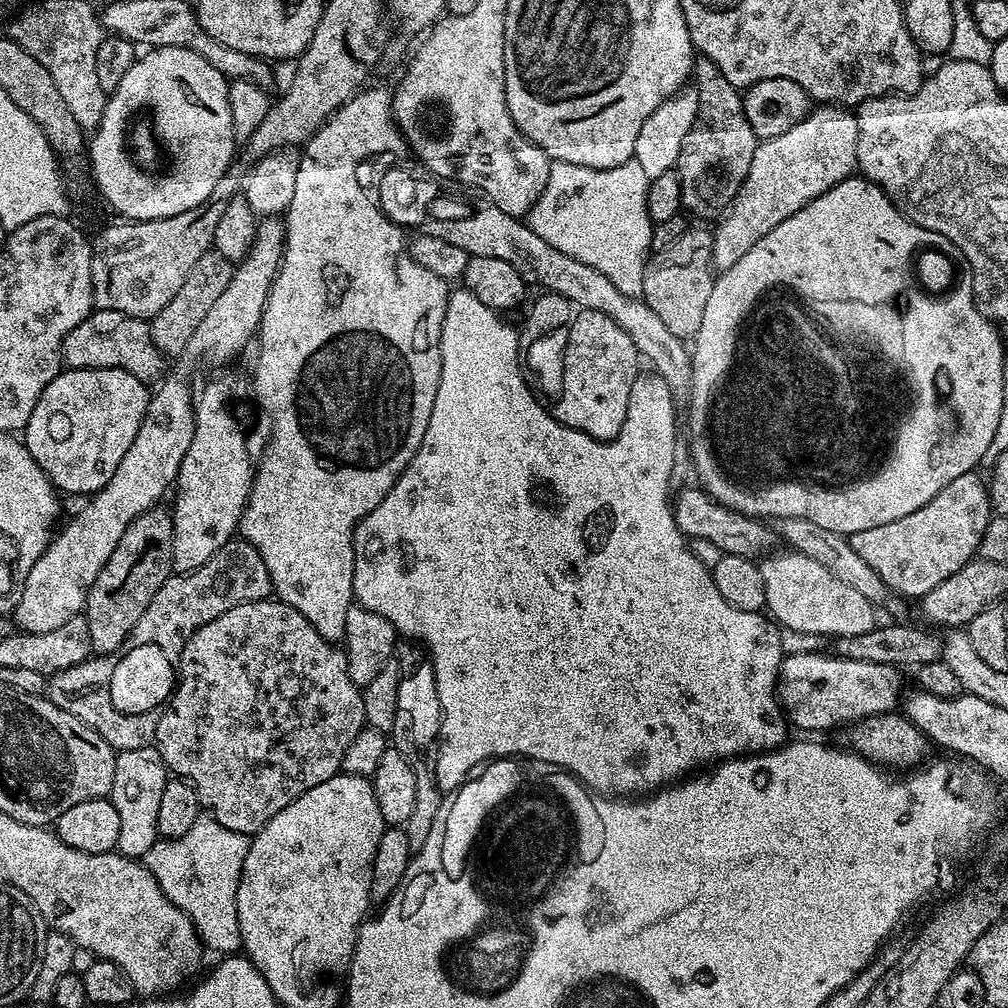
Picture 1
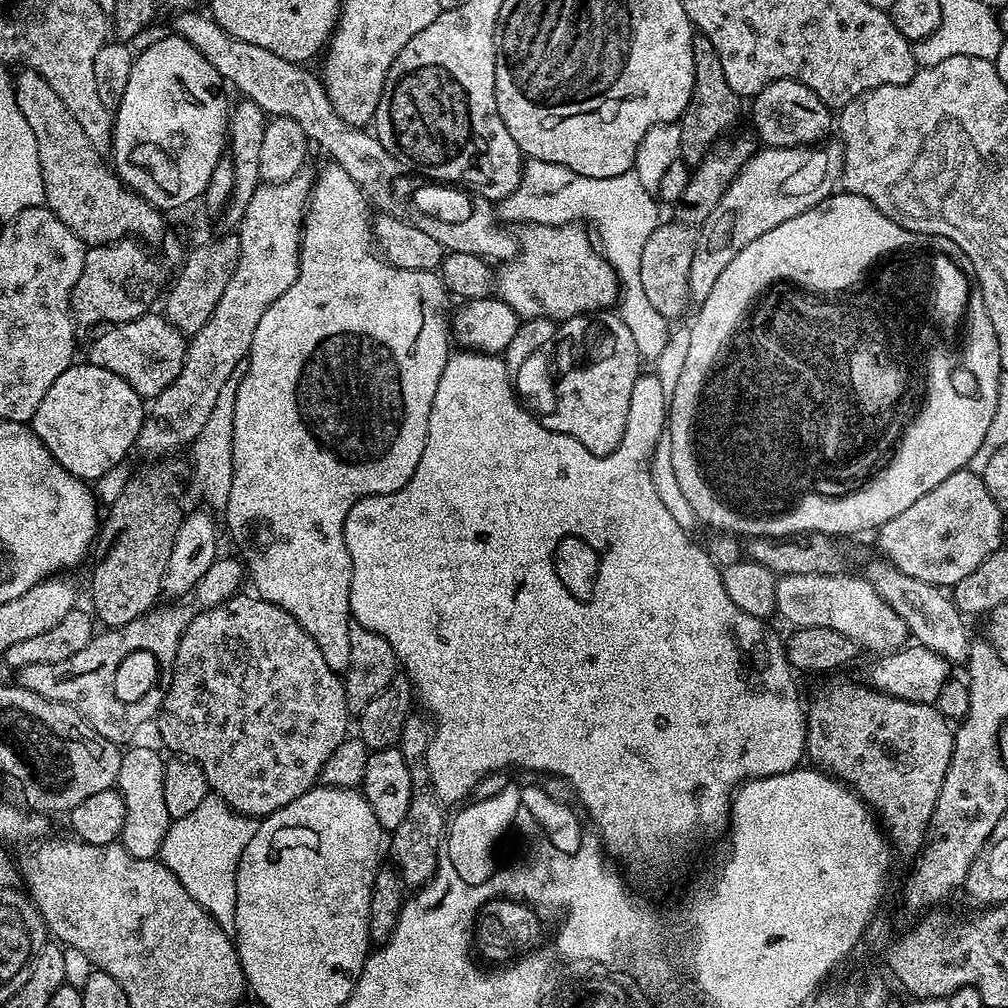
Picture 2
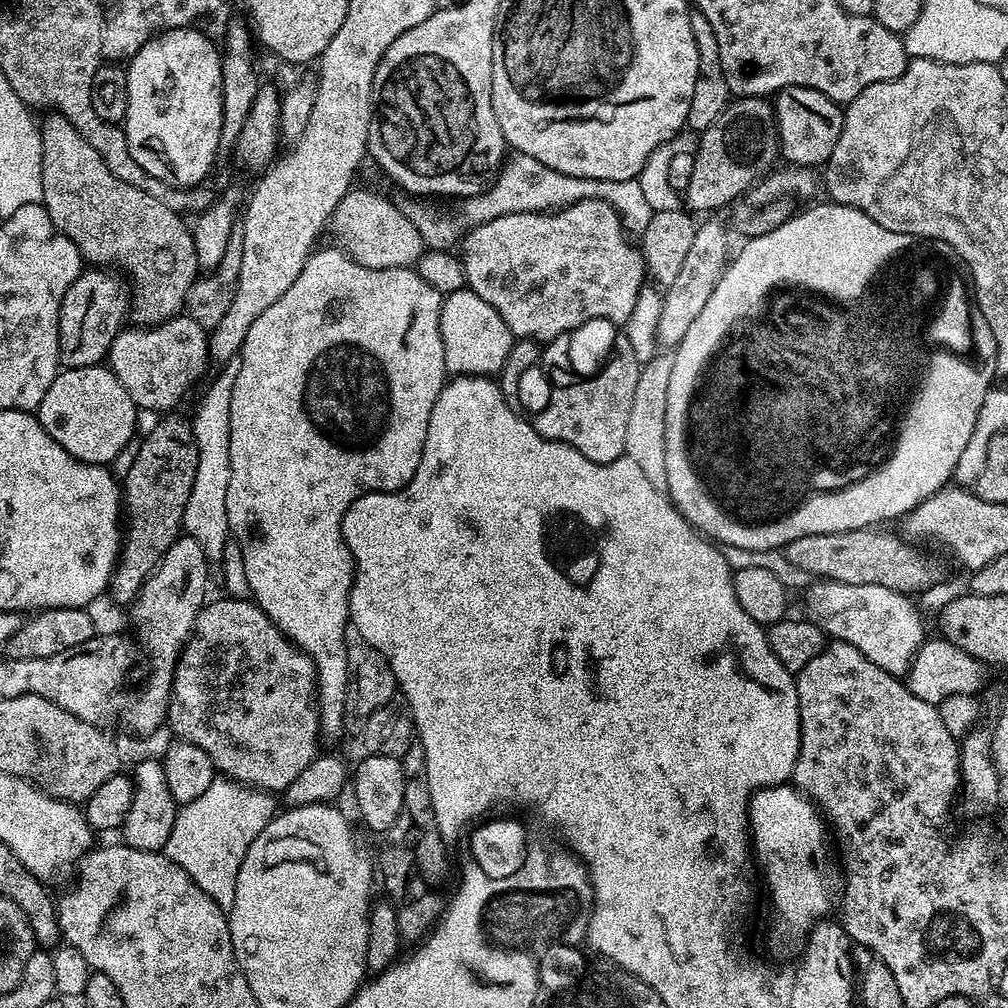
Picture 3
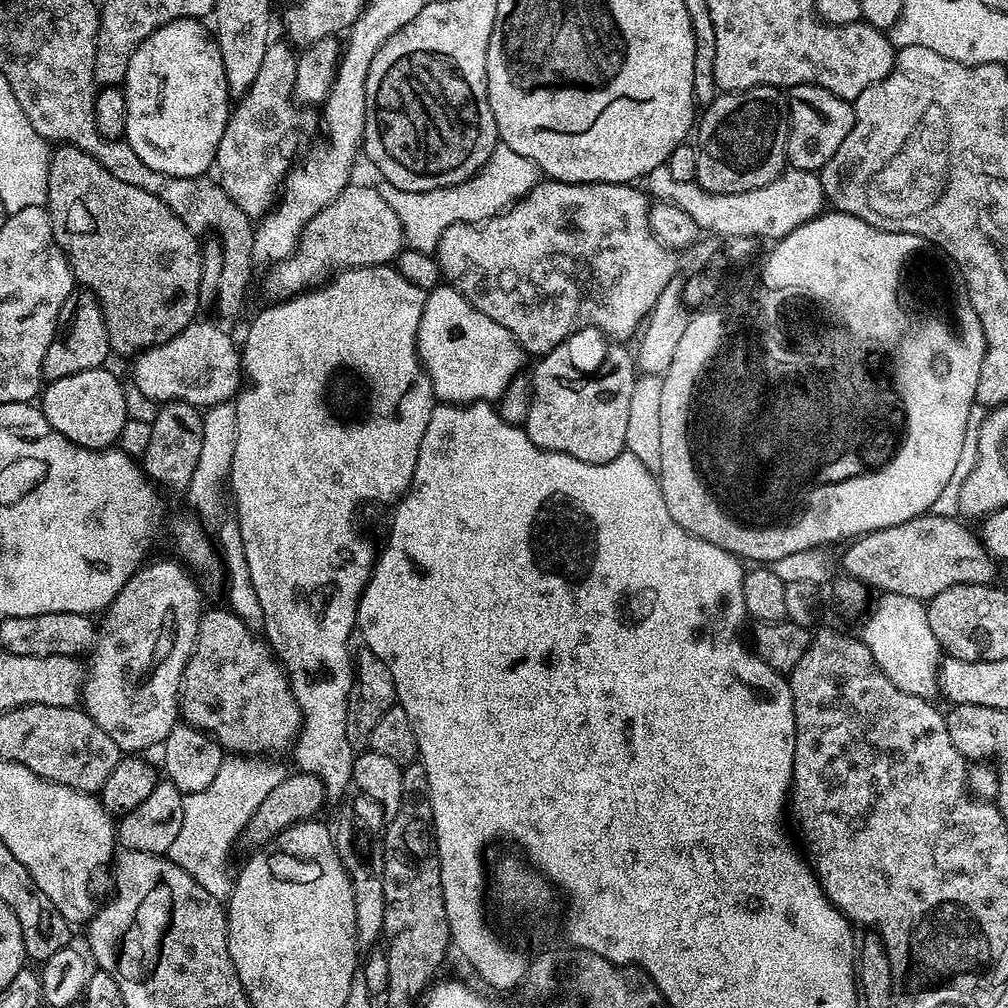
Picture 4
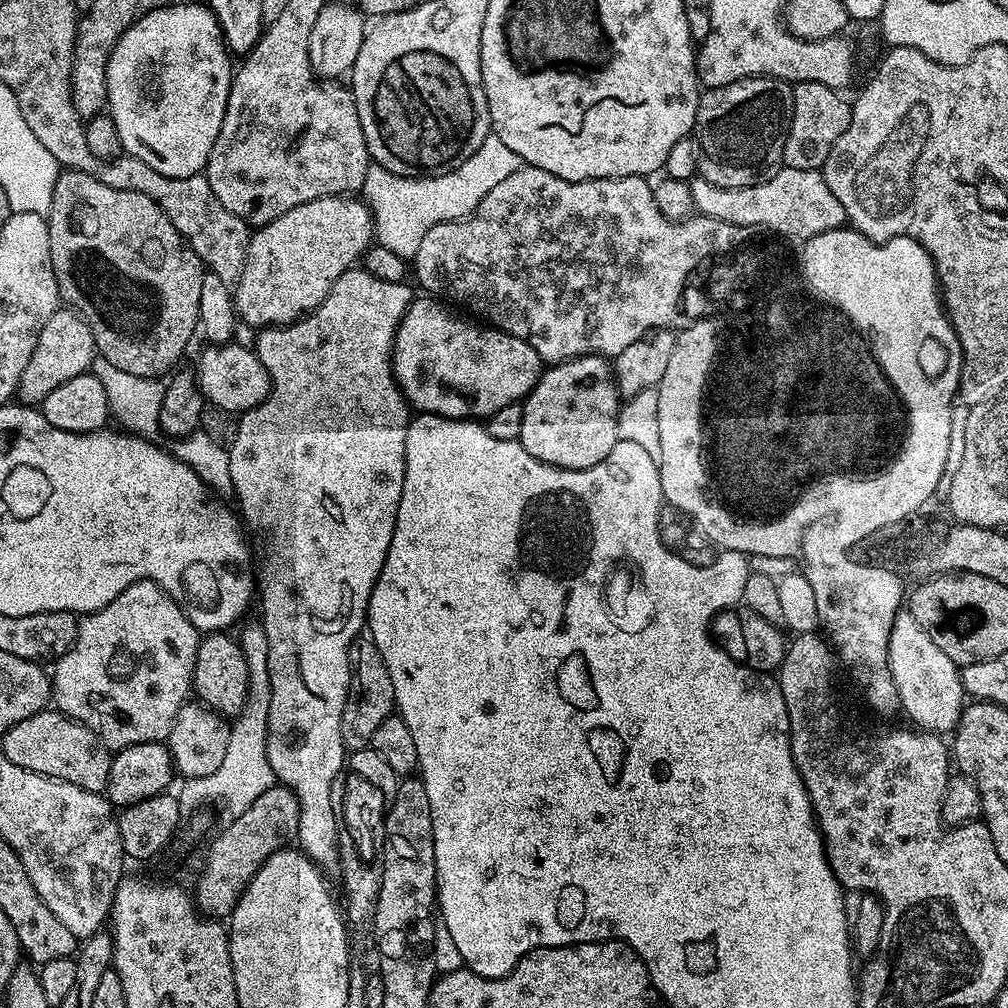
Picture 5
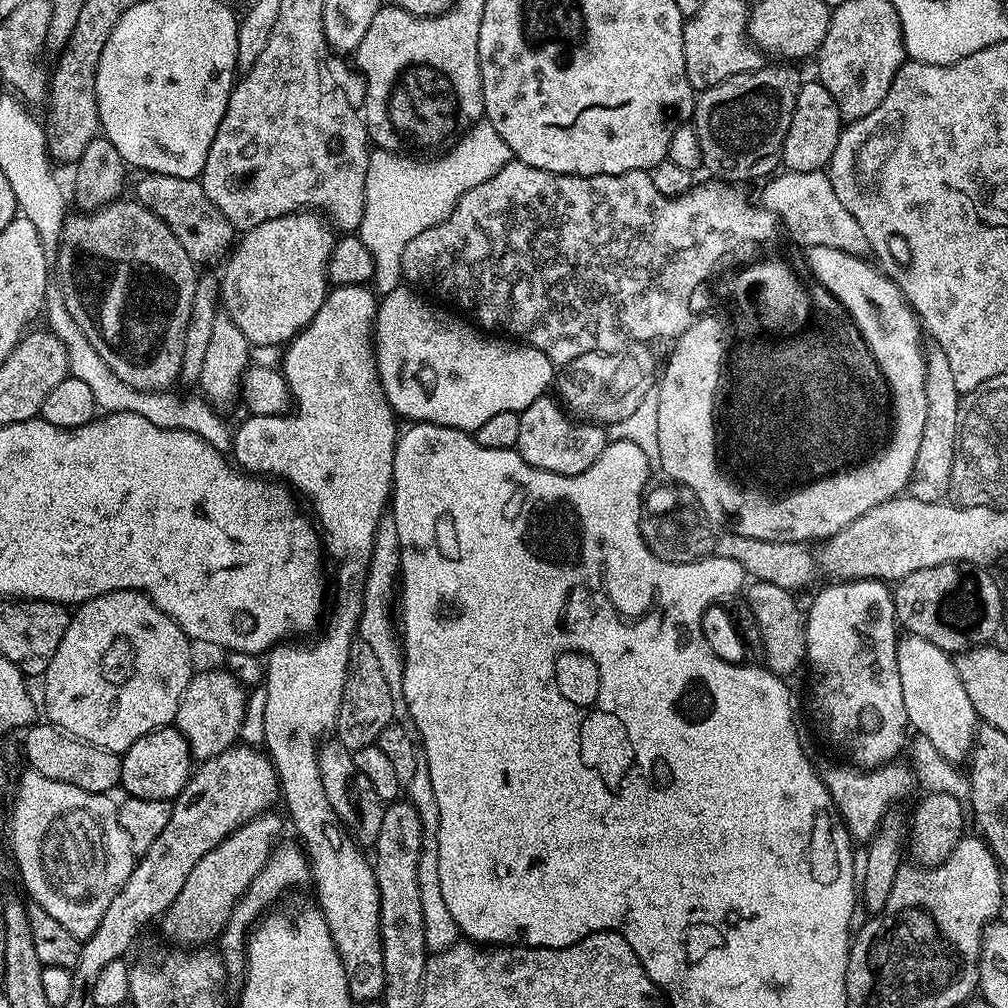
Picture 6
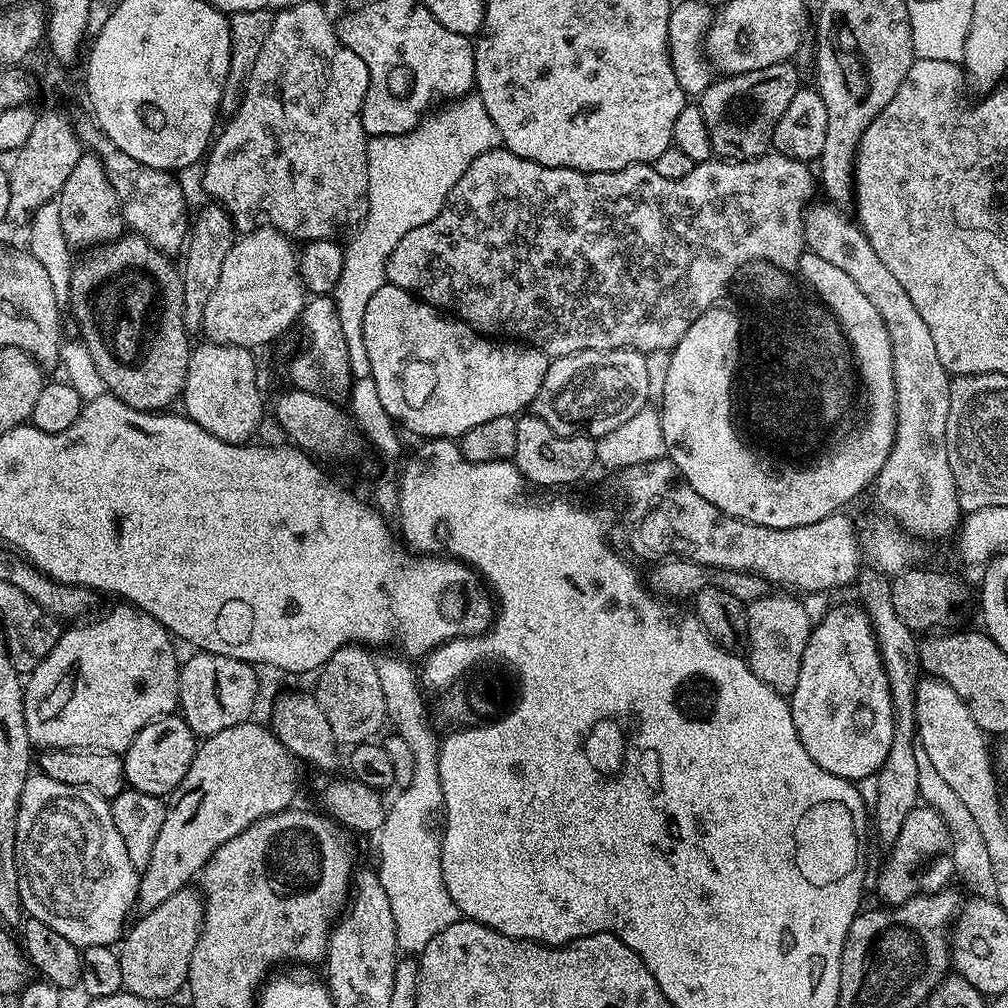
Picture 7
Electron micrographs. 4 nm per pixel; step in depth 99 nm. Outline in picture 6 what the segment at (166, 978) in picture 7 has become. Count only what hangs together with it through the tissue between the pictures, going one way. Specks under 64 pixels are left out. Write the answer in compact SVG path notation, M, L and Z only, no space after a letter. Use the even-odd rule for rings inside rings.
M269 810L255 816L225 840L218 842L218 846L214 846L210 854L202 854L202 858L198 858L194 870L186 874L186 882L182 885L182 890L178 890L178 898L174 898L162 917L164 932L176 943L173 945L208 946L223 932L234 906L243 898L245 890L250 882L254 882L262 866L266 866L272 849L281 839L280 831L283 830L285 821L281 813L277 812Z

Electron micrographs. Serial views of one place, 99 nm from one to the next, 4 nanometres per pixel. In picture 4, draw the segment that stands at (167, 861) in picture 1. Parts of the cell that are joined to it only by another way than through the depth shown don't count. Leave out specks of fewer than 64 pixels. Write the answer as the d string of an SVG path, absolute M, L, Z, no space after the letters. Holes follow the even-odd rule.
M252 754L229 755L222 762L218 774L214 774L214 782L210 782L210 786L206 786L204 790L189 792L184 796L182 826L179 827L178 834L174 837L174 842L170 845L170 850L166 855L169 860L182 866L182 870L186 870L186 874L190 874L190 878L194 878L194 882L198 882L198 886L206 890L206 894L210 894L218 901L227 901L232 894L234 872L233 869L232 872L228 869L228 855L231 854L236 839L238 841L241 839L243 830L250 822L254 810L262 806L266 794L274 790L274 786L278 786L278 782L282 782L286 775L285 769L275 768L272 764L275 763L271 759L257 758Z

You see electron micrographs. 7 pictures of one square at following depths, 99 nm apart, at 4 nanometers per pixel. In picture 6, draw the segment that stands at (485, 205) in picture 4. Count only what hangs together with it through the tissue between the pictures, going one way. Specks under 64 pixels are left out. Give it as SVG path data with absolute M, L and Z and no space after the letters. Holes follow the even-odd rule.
M486 122L469 128L452 146L445 156L437 160L415 160L409 154L383 150L373 151L369 155L366 206L358 235L374 258L374 274L370 284L377 293L383 294L401 287L402 250L410 246L412 239L418 238L422 230L438 226L438 222L454 210L458 198L462 198L466 190L474 190L474 186L486 182L486 178L494 178L502 166L512 163L514 159L510 146L502 142L498 130Z

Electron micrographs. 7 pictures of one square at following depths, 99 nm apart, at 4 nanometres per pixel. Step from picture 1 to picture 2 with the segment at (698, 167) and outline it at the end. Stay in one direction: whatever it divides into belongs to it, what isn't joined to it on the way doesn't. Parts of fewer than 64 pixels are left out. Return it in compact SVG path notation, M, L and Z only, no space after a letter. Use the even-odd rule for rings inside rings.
M696 34L692 37L694 50L694 90L690 102L678 123L680 126L680 155L690 166L700 163L704 153L725 135L724 132L736 120L740 112L741 97L730 90L726 74L722 70L722 58L710 42L710 38ZM724 132L724 133L723 133Z

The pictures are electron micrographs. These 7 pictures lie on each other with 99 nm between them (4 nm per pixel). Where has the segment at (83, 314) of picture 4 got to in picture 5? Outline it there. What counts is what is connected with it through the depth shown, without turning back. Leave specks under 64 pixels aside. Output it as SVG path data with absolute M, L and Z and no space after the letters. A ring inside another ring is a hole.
M67 306L57 308L50 322L42 326L42 334L38 334L34 354L30 354L30 362L26 362L26 368L22 370L18 389L19 403L25 406L43 405L46 394L58 390L62 382L70 382L70 378L78 378L89 371L97 356L94 334L90 334L90 326L86 326L79 312L74 312Z

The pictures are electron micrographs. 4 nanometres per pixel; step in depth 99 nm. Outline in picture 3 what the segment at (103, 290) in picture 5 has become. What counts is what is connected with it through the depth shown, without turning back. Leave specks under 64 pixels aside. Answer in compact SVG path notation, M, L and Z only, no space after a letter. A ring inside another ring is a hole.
M48 114L39 125L42 142L42 194L43 206L50 214L54 226L80 252L85 261L92 266L108 266L113 264L128 275L130 285L130 320L136 326L153 326L164 324L170 319L179 317L185 311L188 302L188 291L198 279L198 265L194 254L194 238L192 229L181 213L170 210L154 194L146 194L146 190L138 190L138 186L130 186L130 182L122 182L122 178L114 178L106 162L102 162L102 154L78 134L72 123L59 114Z

